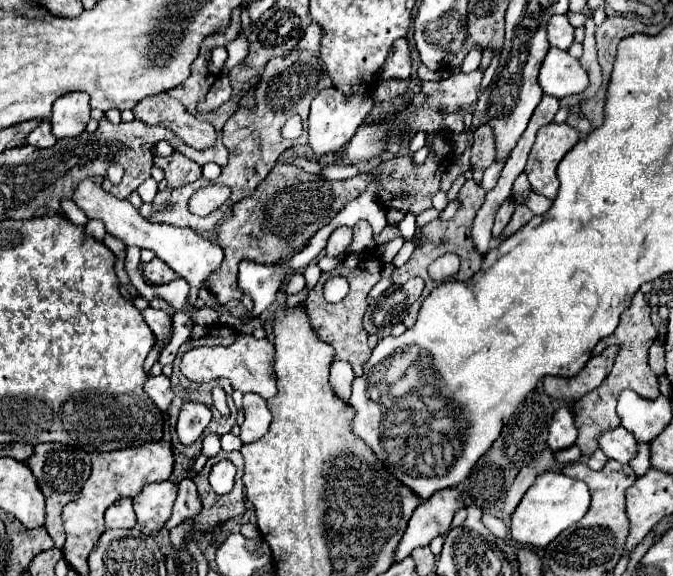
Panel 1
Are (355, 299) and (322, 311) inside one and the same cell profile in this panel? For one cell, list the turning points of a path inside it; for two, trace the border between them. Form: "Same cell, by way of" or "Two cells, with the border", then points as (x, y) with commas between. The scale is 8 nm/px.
Same cell, by way of (335, 320), (322, 312)

